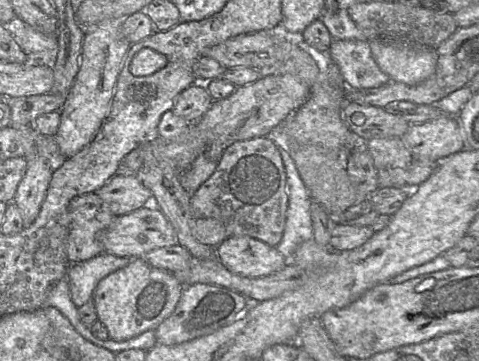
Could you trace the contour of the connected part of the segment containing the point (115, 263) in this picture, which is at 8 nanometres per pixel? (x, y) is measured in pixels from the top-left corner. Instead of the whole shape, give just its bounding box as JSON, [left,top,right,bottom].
[67,253,131,308]

